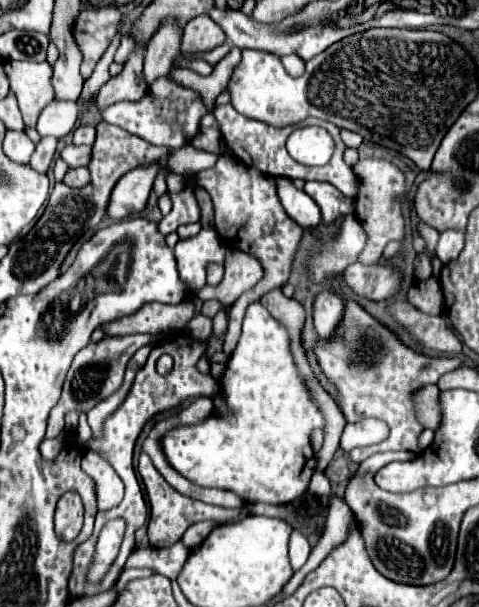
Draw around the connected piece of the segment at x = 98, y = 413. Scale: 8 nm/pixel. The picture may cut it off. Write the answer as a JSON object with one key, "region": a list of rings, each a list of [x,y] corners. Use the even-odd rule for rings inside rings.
{"region":[[[123,382],[123,386],[115,394],[111,394],[103,402],[99,402],[93,410],[87,412],[87,418],[89,418],[89,426],[93,430],[93,436],[101,436],[103,434],[101,432],[103,430],[103,420],[107,416],[111,416],[123,404],[123,400],[125,400],[125,382]]]}

